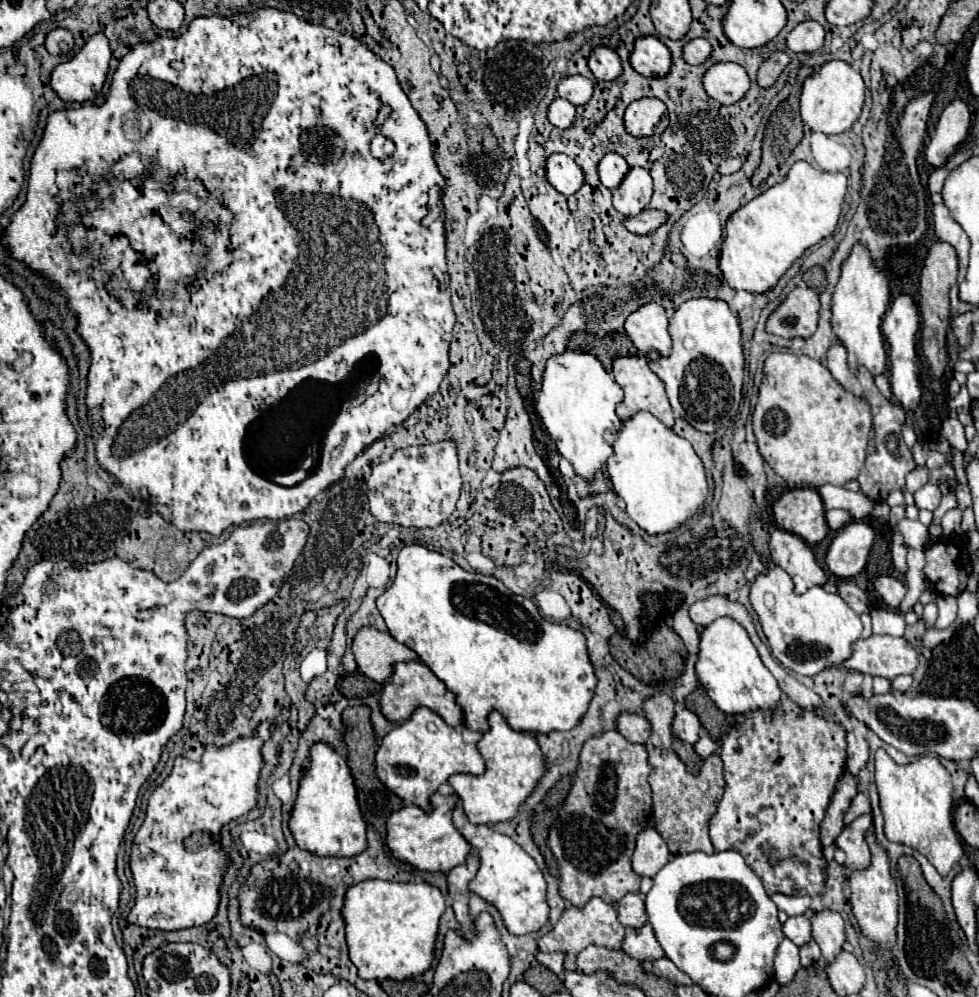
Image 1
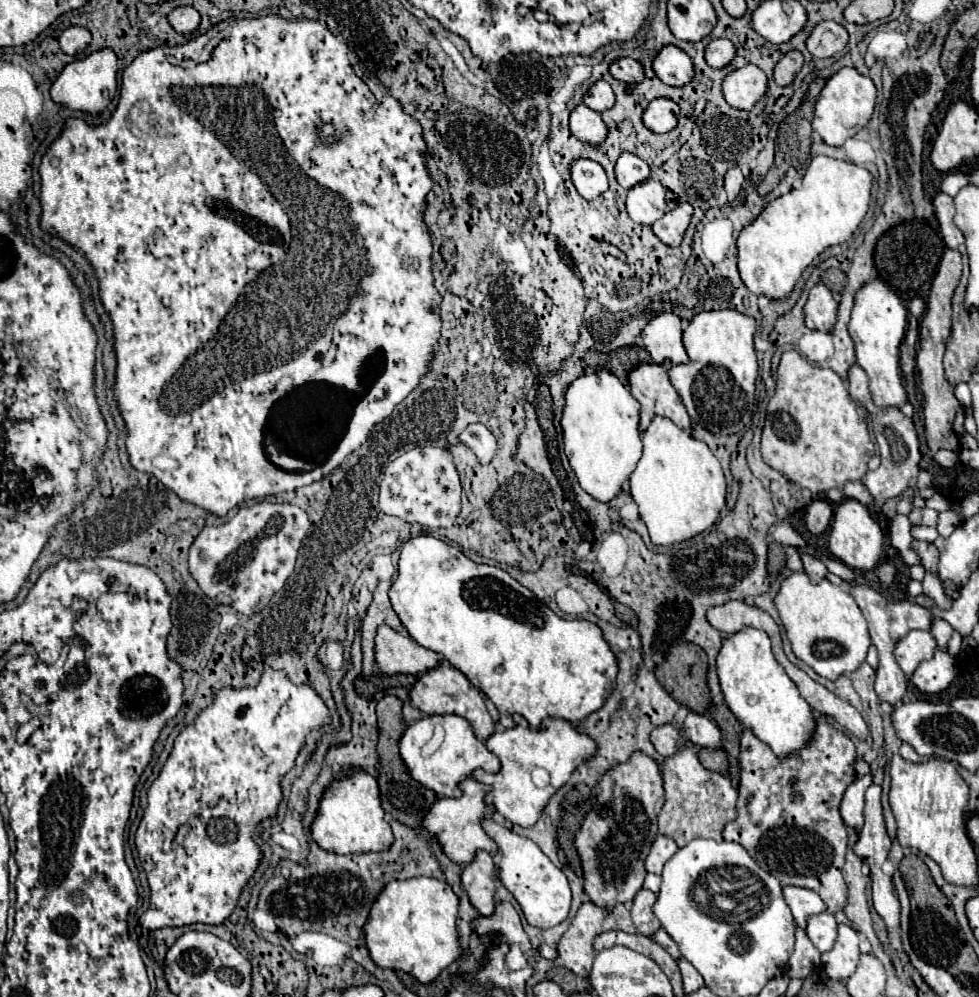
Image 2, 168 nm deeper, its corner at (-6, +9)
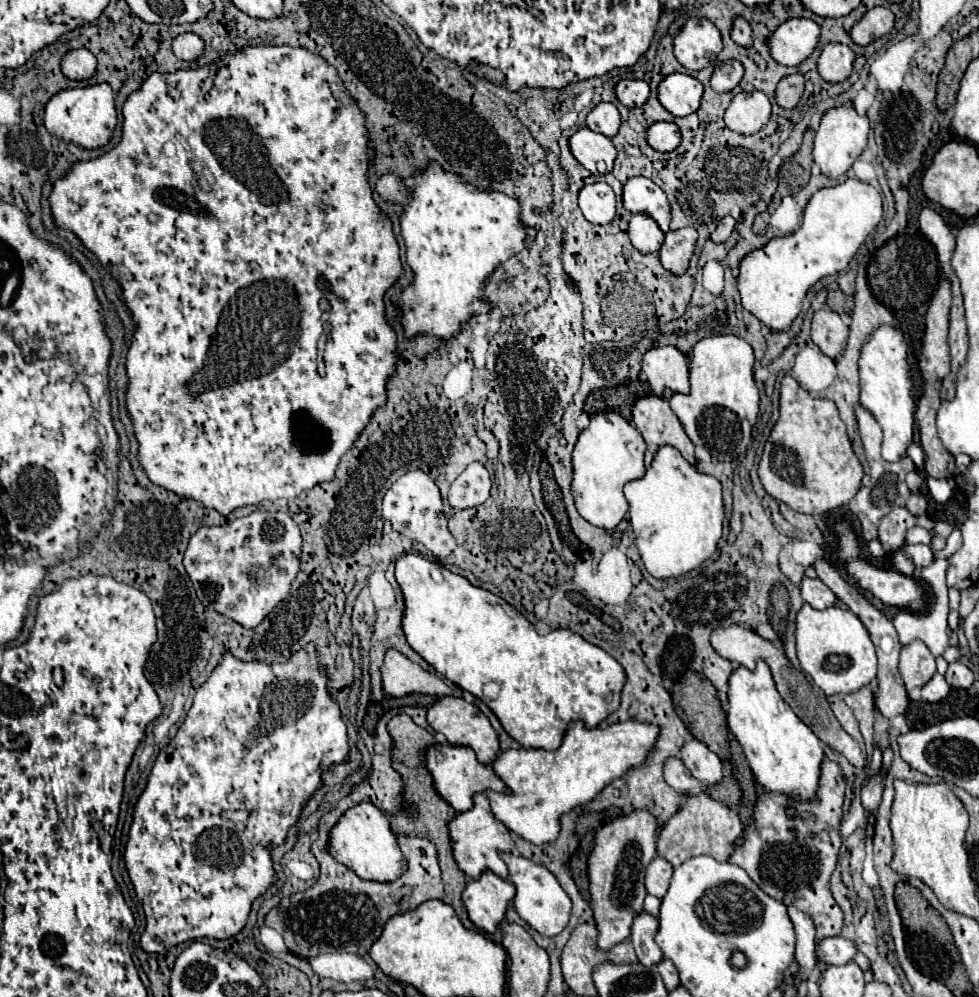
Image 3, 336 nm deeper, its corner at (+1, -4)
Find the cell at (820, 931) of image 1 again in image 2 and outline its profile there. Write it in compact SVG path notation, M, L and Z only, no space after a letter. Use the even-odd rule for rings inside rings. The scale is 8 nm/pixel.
M838 925L838 941L832 951L822 953L822 963L830 979L848 981L858 967L860 949L858 933L848 925Z

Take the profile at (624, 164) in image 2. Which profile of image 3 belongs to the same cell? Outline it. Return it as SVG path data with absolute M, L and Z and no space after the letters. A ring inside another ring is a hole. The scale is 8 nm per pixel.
M633 176L623 184L623 206L629 212L647 212L663 232L669 232L669 204L665 192L649 178Z

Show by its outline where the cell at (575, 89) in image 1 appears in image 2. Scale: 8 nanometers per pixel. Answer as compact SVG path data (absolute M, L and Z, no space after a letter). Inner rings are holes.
M598 81L590 87L588 95L584 97L584 103L592 109L592 111L606 111L606 109L612 109L612 105L616 103L616 95L612 91L612 87L606 83L606 81Z

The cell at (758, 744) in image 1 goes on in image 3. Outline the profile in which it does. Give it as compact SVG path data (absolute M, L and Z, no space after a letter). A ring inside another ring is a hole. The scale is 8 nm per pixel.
M829 758L821 762L821 780L813 800L793 800L793 796L765 792L757 784L755 788L757 804L753 806L753 818L743 828L741 840L733 844L729 862L741 866L765 894L781 900L785 906L793 904L807 912L815 922L817 940L839 936L843 926L843 912L831 894L829 878L837 866L837 856L843 842L839 826L843 818L845 776L841 766ZM789 808L811 812L815 818L791 816L787 812Z

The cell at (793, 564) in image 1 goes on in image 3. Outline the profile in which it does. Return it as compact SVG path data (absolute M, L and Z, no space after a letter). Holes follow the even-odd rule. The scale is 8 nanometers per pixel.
M805 576L801 580L801 596L809 606L819 608L819 610L833 606L833 602L835 602L835 594L819 578L811 580L811 578Z

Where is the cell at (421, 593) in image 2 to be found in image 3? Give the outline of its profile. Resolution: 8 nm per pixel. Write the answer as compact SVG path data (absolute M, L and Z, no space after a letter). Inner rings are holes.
M415 552L403 554L397 560L395 578L405 600L401 628L409 646L429 666L433 666L437 674L481 700L483 684L489 680L497 682L501 686L501 692L495 700L487 700L487 706L499 718L505 732L523 748L555 750L561 744L567 722L583 720L587 728L595 728L609 716L611 708L619 706L619 694L625 684L625 672L621 664L599 646L587 642L581 634L563 628L551 630L549 634L539 634L535 626L501 596L473 586L467 578ZM607 692L613 692L611 706L607 706L603 700L603 694Z

